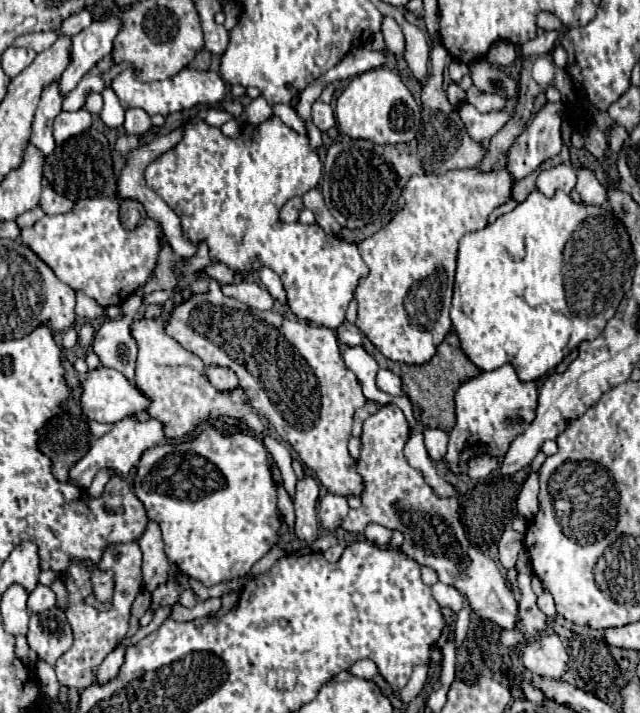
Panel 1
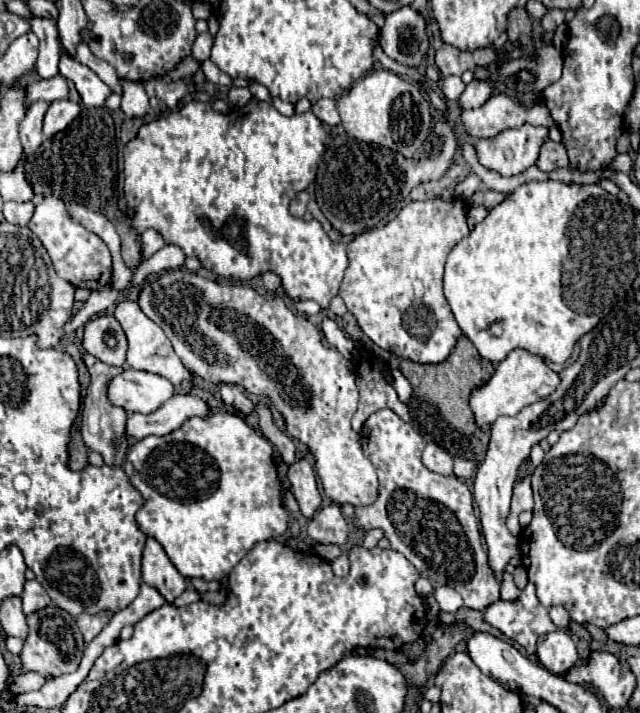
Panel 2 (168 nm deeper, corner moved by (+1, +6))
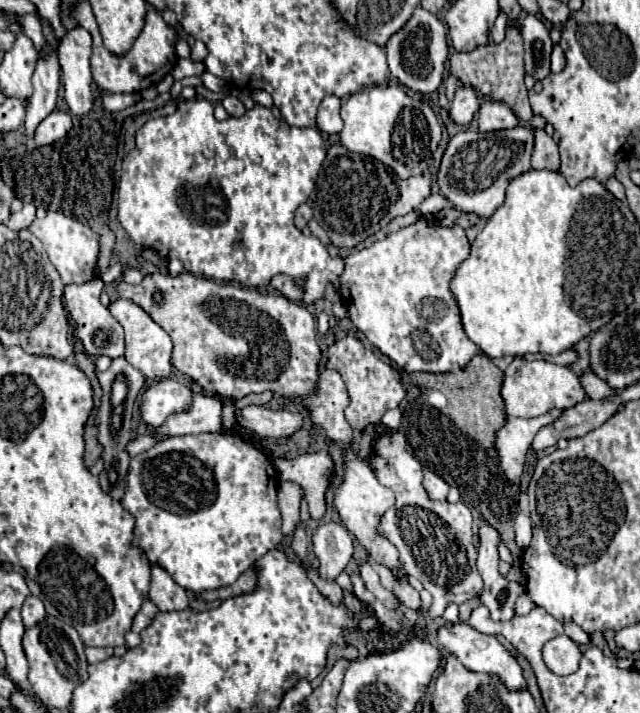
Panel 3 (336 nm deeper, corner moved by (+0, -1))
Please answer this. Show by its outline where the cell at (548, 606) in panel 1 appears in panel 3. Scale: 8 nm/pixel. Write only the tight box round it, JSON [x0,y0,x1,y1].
[563,623,589,645]

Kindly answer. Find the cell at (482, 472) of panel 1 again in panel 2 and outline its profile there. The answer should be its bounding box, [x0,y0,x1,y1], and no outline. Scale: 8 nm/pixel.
[454,458,476,480]

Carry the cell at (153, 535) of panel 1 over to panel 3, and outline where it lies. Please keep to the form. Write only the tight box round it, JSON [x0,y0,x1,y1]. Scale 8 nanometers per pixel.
[149,565,189,611]

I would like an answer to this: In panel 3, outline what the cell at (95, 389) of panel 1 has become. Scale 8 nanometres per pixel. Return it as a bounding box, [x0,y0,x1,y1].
[139,379,193,425]

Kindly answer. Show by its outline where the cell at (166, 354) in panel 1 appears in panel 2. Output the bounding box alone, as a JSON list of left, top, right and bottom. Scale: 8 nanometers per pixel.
[114,300,192,392]

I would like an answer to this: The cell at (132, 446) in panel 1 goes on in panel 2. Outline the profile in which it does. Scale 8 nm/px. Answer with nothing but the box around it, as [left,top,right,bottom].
[128,394,212,440]

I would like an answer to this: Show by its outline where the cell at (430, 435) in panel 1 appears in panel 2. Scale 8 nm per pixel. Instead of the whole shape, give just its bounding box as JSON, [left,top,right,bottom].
[422,442,452,476]

